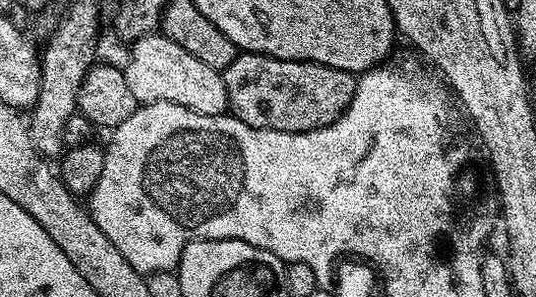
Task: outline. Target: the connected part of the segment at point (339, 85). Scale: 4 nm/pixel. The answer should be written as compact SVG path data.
M239 52L236 60L232 60L232 64L228 64L228 68L222 71L222 79L226 89L226 105L229 113L244 120L244 124L252 128L301 134L307 134L316 128L324 128L335 122L348 108L348 104L352 104L352 96L356 92L358 83L358 78L348 70L315 62L297 62L249 52Z

